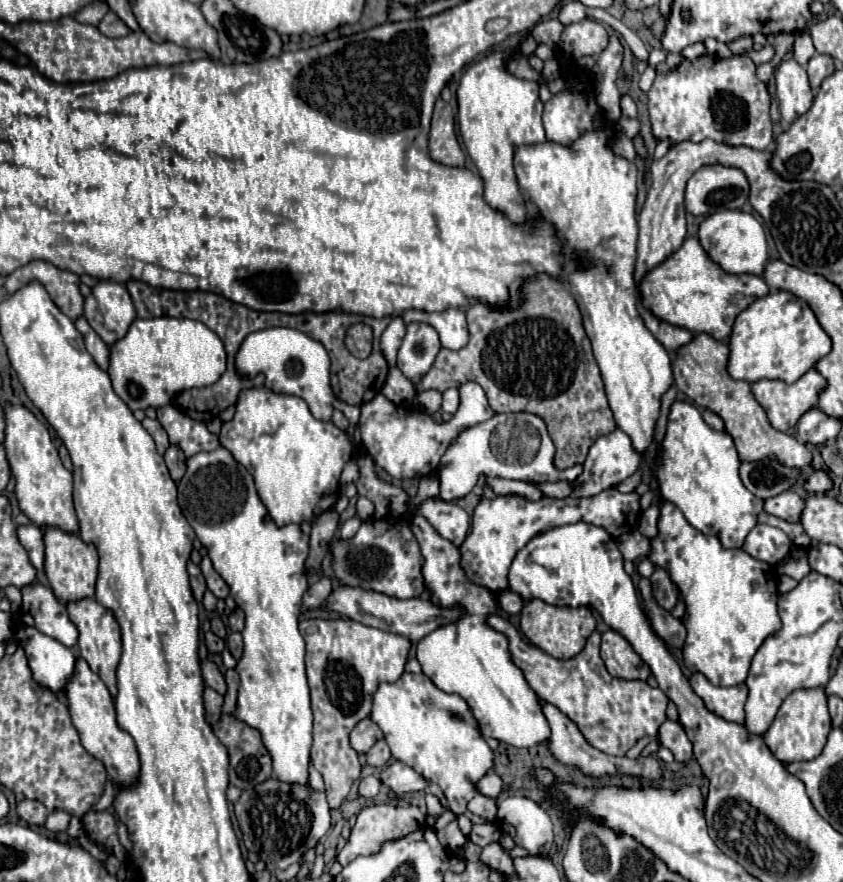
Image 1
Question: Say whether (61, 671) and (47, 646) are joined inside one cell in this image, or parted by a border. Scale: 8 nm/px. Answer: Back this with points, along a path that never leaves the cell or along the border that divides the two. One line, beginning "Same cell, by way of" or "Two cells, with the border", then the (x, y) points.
Same cell, by way of (51, 660)

